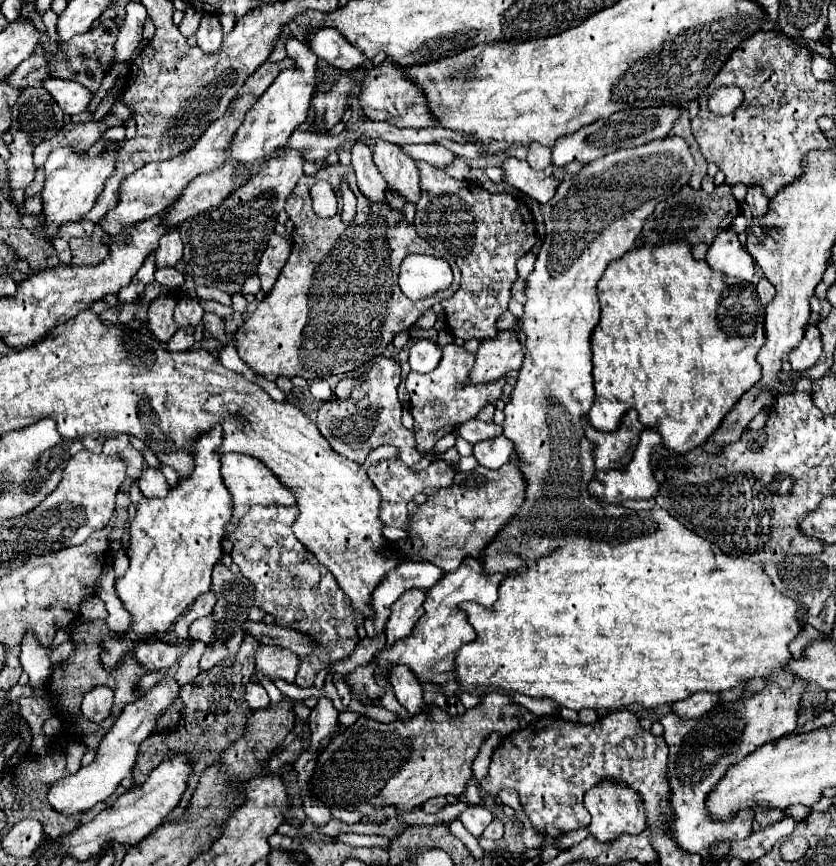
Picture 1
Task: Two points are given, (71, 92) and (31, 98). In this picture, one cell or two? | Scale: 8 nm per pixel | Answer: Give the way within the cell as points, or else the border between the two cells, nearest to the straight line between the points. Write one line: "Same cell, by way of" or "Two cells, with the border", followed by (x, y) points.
Two cells, with the border (42, 84), (43, 88), (46, 88), (47, 92), (51, 93), (51, 96), (54, 97), (59, 108), (65, 114)

